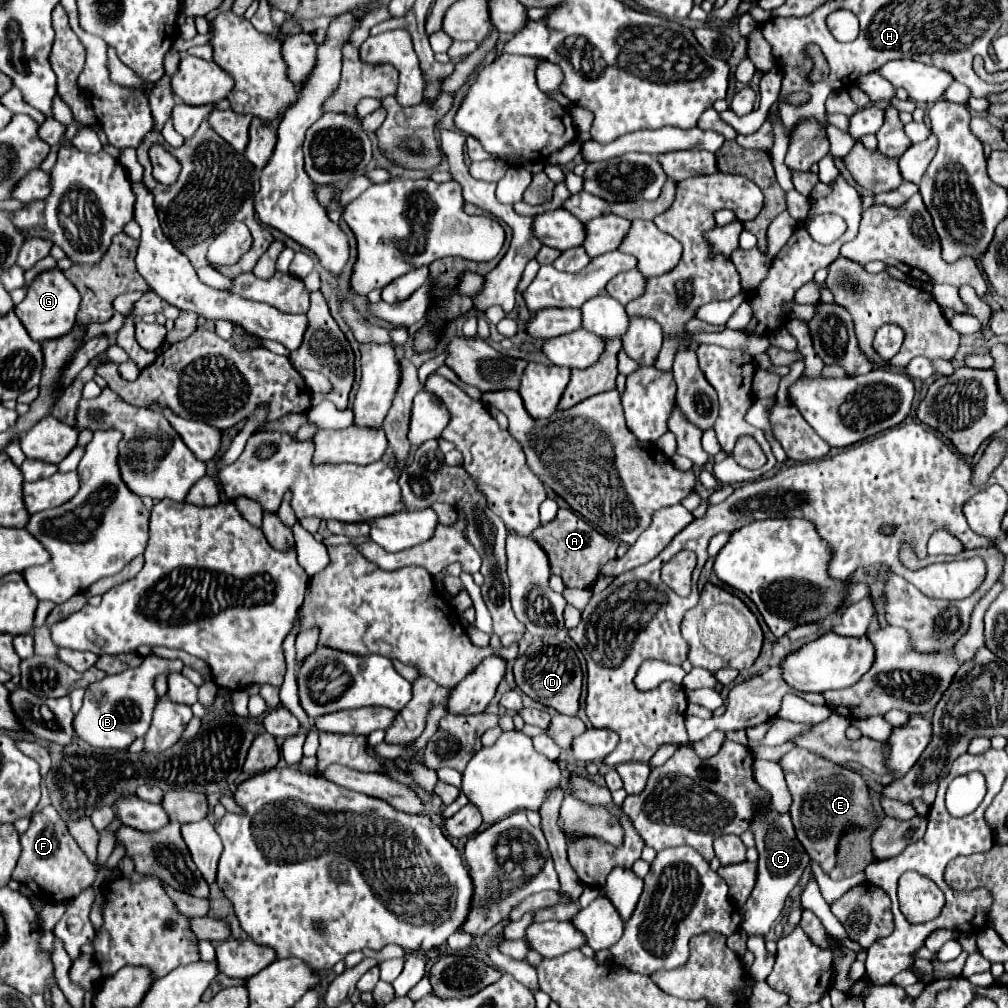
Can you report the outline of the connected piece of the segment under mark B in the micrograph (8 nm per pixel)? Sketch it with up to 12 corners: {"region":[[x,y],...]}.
{"region":[[155,655],[86,688],[78,738],[128,748],[150,728],[159,674]]}

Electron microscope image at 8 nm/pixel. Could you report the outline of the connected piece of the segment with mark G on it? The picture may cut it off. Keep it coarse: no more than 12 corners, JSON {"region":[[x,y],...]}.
{"region":[[58,268],[16,306],[32,340],[72,332],[82,298]]}

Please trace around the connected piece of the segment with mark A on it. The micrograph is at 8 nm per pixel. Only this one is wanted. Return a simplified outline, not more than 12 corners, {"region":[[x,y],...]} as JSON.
{"region":[[570,508],[532,532],[566,588],[588,588],[616,558]]}

